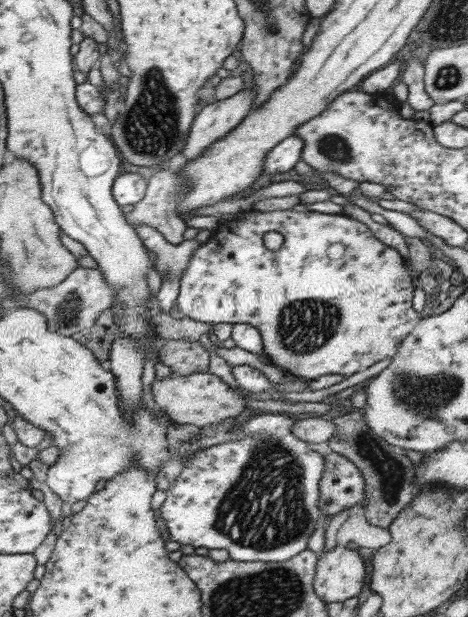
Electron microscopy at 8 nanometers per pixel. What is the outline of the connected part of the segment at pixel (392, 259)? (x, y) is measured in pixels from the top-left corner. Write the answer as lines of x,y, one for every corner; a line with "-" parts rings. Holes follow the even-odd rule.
253,210
249,211
248,213
244,214
244,217
240,219
235,219
229,217
229,215
224,212
224,219
223,224
221,224
217,229
212,231
212,237
203,244
200,249
194,253
192,261
188,268
186,268
186,272
182,274
182,280
180,280
180,296
177,301
179,313
185,317
188,316
189,318
195,319
199,322
204,323
211,323
213,325
218,323
245,323
245,324
252,324
257,327
260,331
260,334
263,335
263,343
264,348
266,351
266,355
272,359
274,365
280,369
280,371
284,373
294,374
296,377
301,377
304,380
311,380
316,379
316,377
322,377
322,375
354,375
354,373
360,373
360,371
366,371
366,369
370,369
372,365
376,365
378,361
382,361
382,359
386,359
386,357
393,356
397,349
401,344
403,344
404,339
412,333
415,325
419,323
419,321
425,317
424,312
418,313
416,309
414,309
414,283
412,283
412,277
410,277
410,273
408,273
408,269
406,269
406,258
395,248
386,245
383,241
380,241
380,238
377,233
375,233
368,225
354,219
353,217
347,216
345,214
328,214
328,213
319,213
314,211
307,211
307,212
298,212
295,210
275,210
275,211
268,211
268,212
258,212
255,214
-
270,231
277,231
284,237
284,243
278,248
276,251
272,251
272,249
268,249
266,245
264,245
264,235
266,233
270,233

